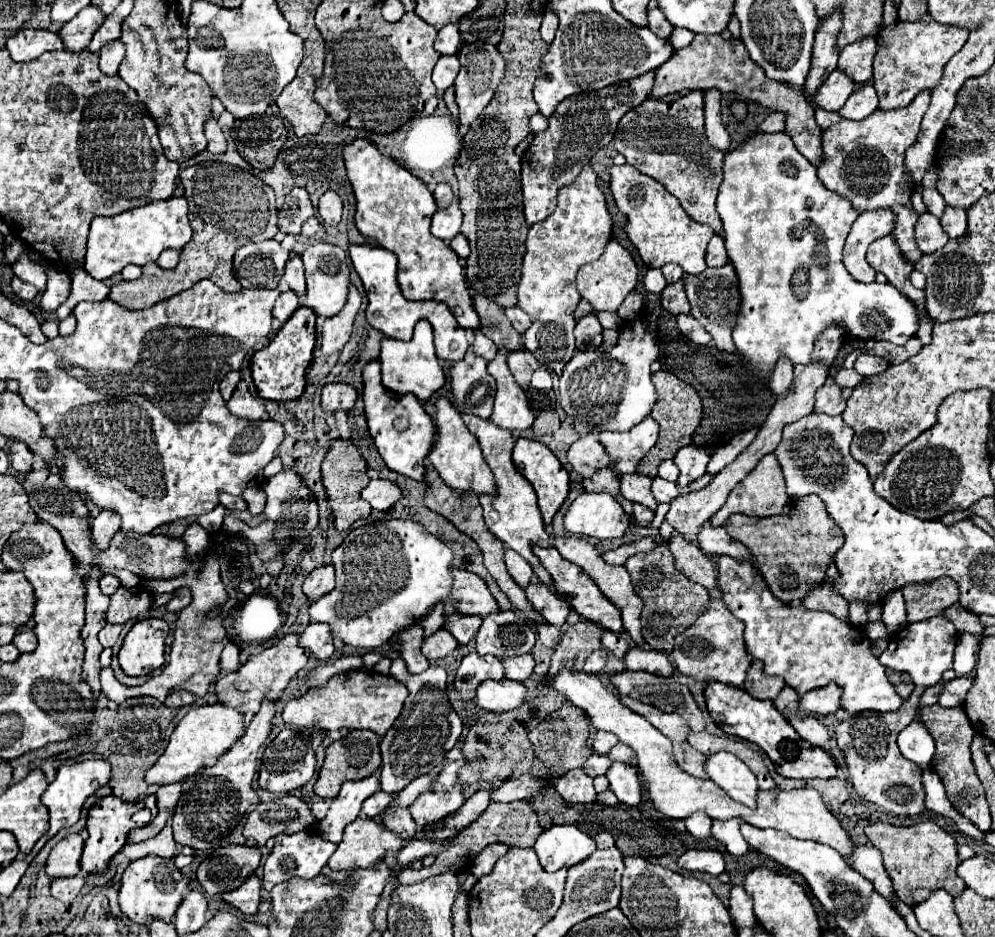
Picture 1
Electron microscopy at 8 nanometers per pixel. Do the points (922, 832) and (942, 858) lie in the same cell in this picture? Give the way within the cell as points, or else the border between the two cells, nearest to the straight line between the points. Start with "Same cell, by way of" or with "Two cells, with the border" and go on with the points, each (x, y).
Same cell, by way of (943, 858)

